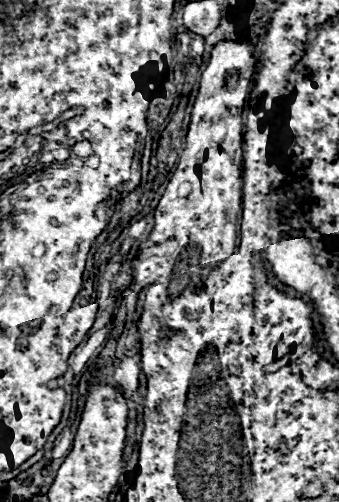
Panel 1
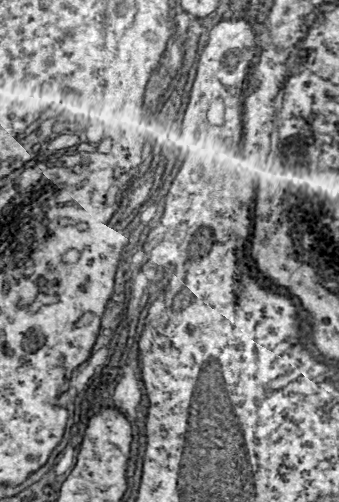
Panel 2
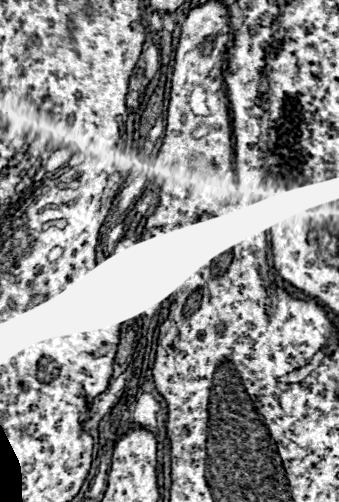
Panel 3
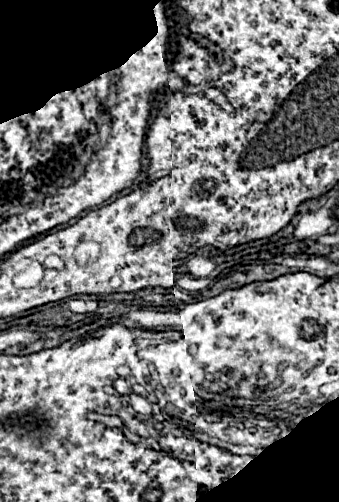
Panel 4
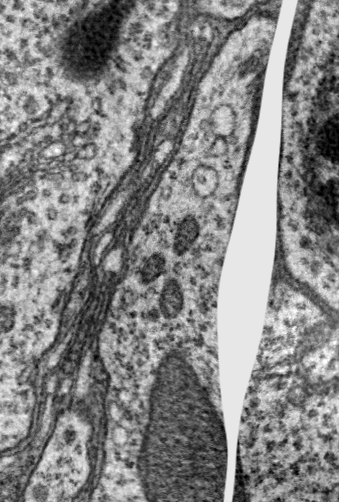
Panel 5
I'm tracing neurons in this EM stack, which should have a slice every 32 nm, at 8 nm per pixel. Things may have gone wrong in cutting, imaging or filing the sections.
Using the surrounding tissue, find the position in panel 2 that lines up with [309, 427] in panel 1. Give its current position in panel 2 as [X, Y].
[312, 445]

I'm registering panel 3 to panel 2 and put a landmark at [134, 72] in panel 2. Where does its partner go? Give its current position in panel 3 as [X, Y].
[113, 78]

